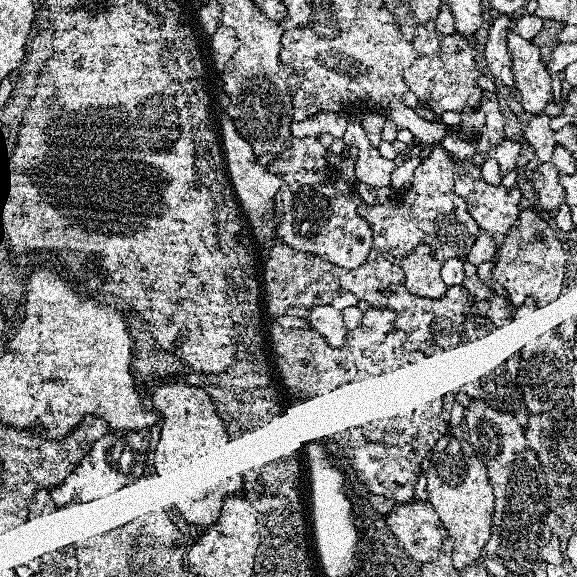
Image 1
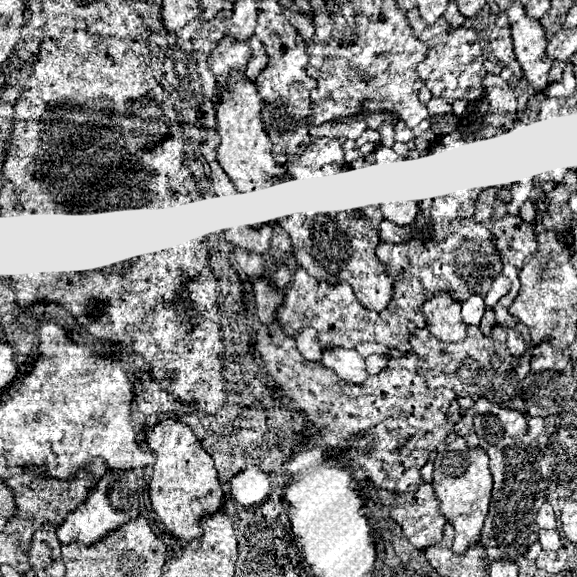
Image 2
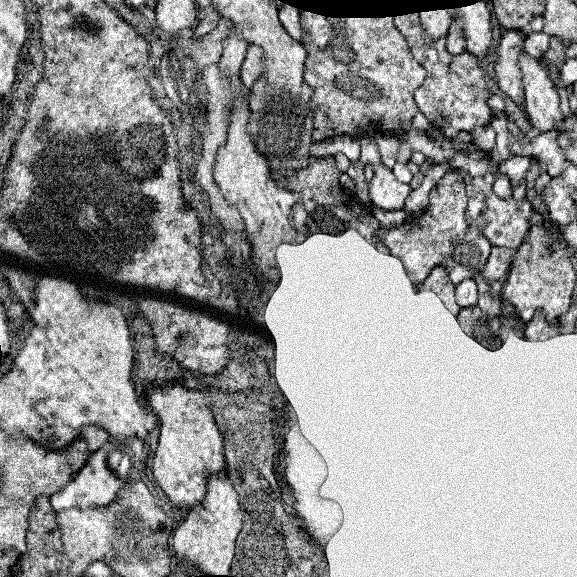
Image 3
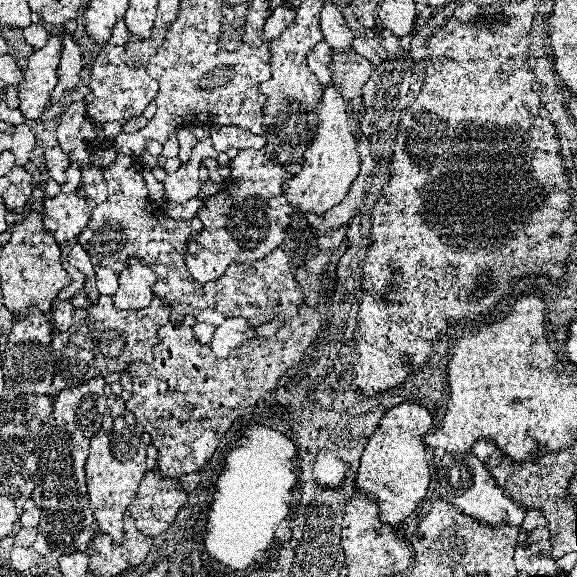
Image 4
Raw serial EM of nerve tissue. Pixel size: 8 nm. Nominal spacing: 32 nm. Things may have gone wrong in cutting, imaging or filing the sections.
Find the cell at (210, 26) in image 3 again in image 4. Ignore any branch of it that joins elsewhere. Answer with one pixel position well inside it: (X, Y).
(363, 7)

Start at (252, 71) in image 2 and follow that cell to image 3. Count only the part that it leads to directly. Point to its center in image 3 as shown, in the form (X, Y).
(253, 65)

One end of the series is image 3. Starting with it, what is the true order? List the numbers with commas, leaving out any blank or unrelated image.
3, 1, 4, 2

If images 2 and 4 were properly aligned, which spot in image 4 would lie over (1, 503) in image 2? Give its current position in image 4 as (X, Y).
(576, 488)

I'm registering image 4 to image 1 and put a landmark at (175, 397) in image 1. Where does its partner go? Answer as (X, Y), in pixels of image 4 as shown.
(410, 417)

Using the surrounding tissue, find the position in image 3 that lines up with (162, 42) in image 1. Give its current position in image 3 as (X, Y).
(150, 69)

